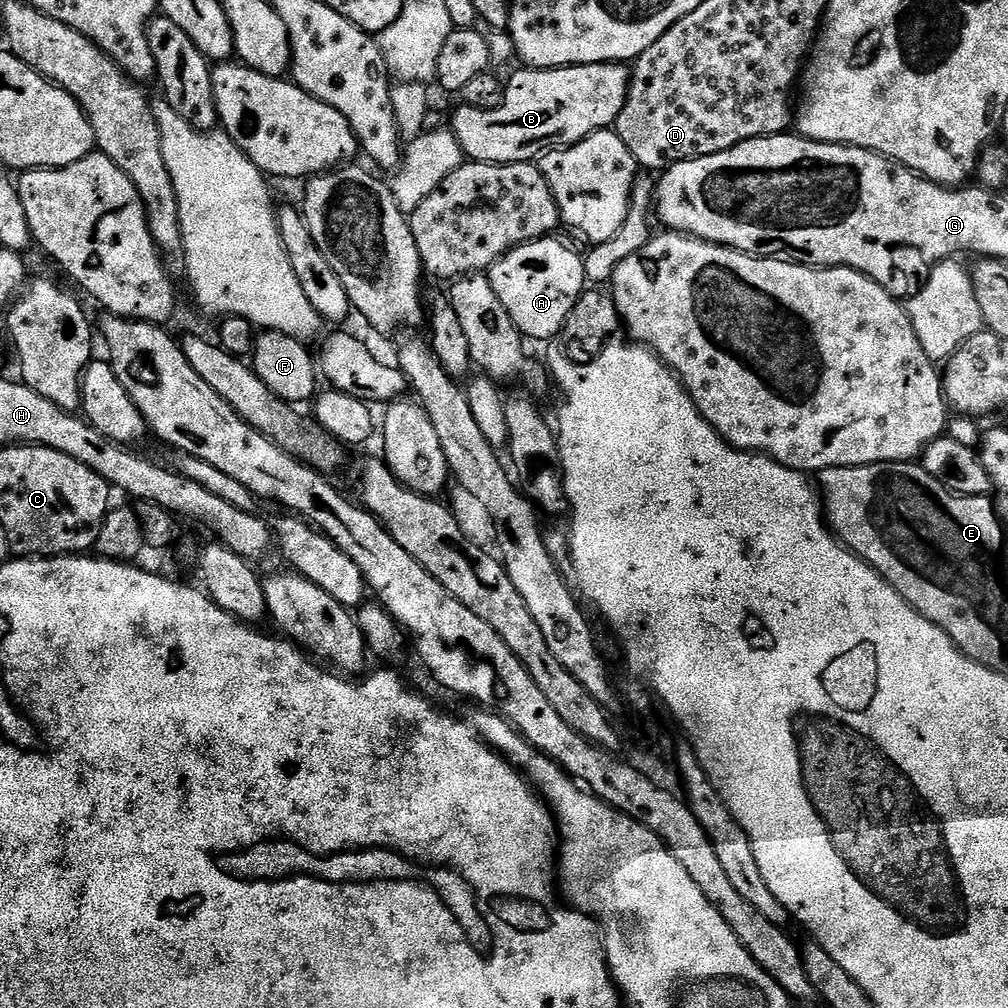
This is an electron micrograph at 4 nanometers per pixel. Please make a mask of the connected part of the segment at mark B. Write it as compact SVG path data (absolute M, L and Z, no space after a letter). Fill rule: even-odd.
M623 63L579 64L573 68L530 68L507 77L504 100L498 107L478 110L460 106L452 116L450 127L464 148L469 161L482 164L523 164L535 161L554 148L567 148L590 134L603 132L615 125L618 114L626 102L630 72Z

